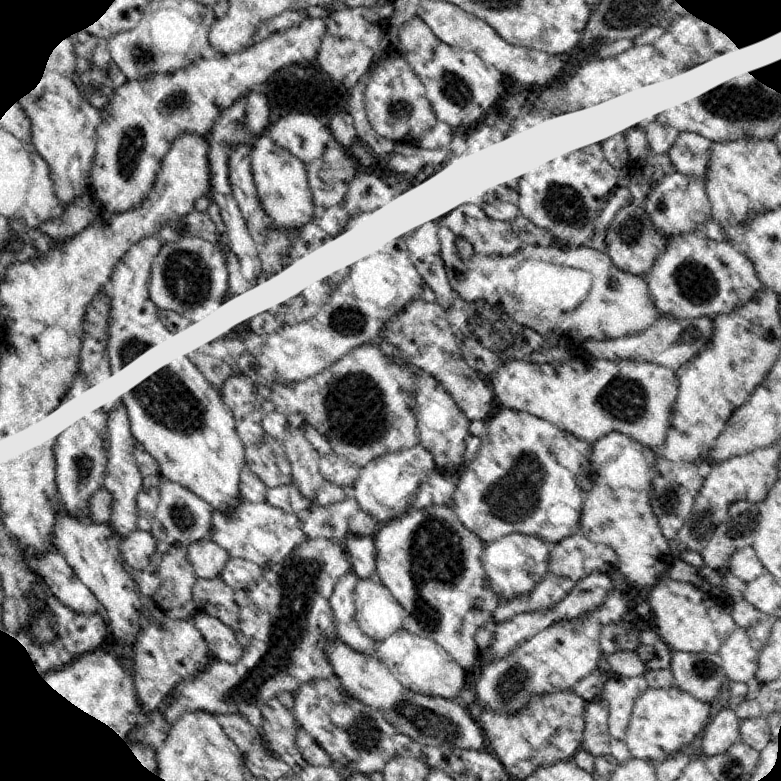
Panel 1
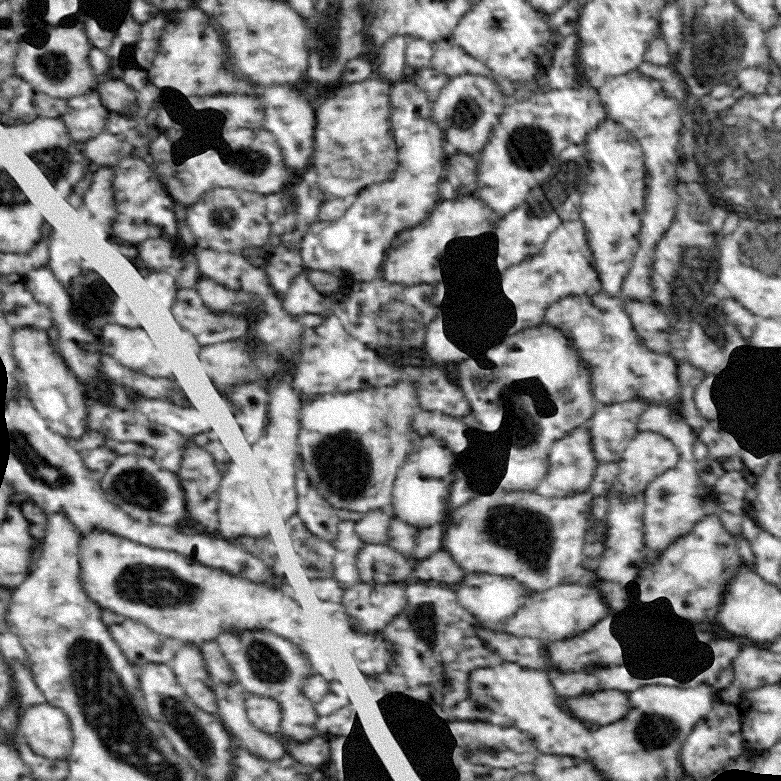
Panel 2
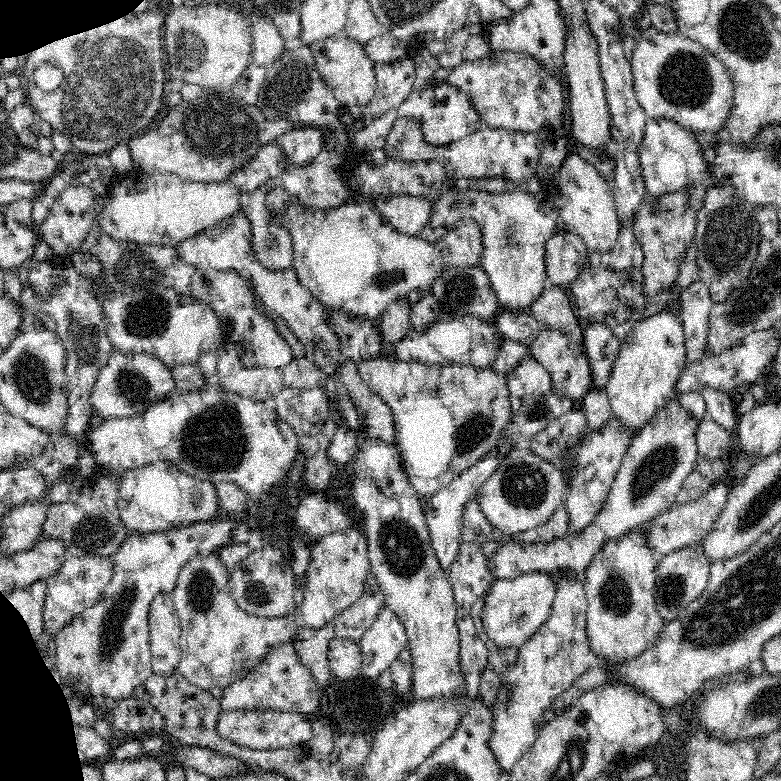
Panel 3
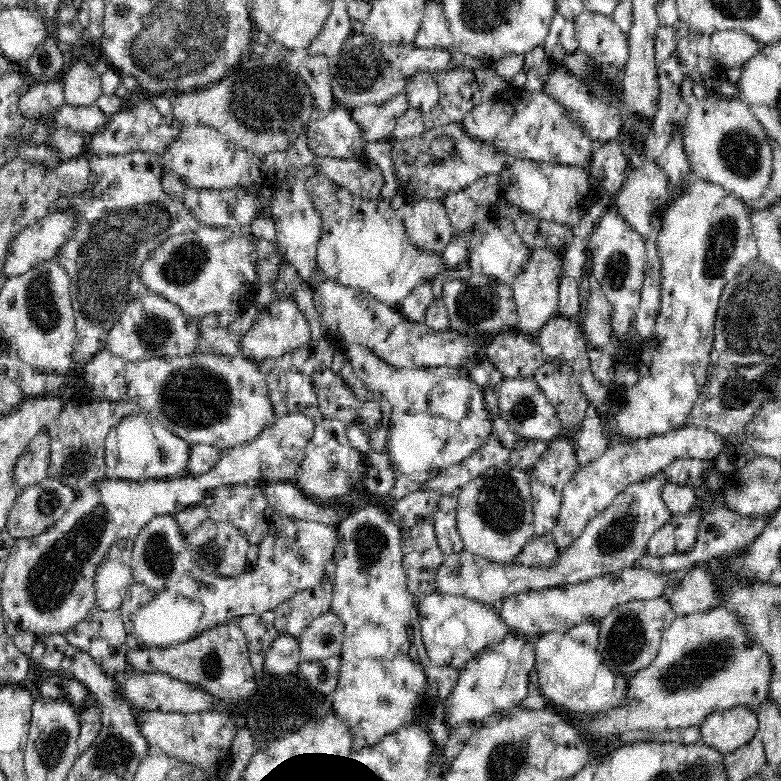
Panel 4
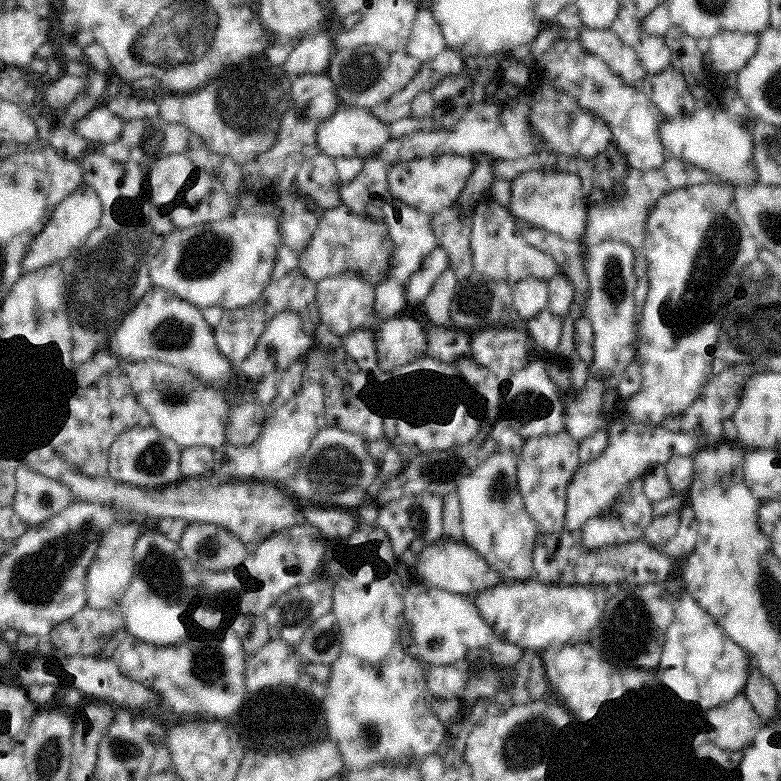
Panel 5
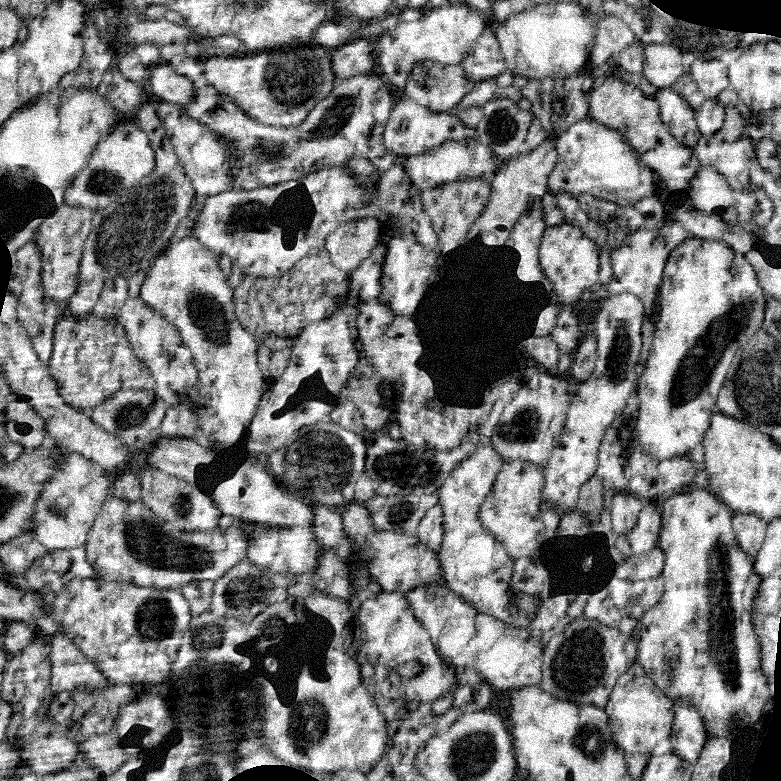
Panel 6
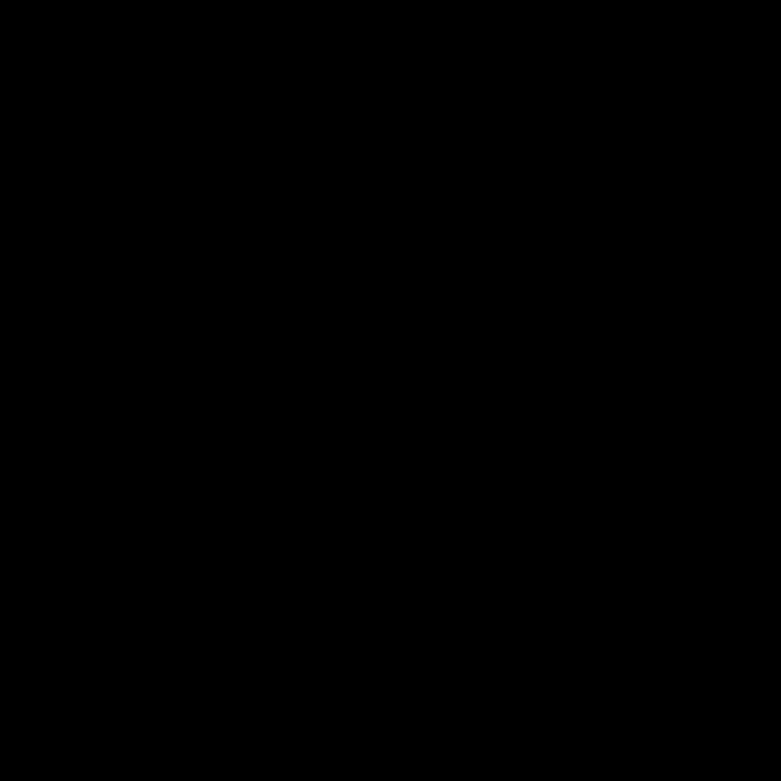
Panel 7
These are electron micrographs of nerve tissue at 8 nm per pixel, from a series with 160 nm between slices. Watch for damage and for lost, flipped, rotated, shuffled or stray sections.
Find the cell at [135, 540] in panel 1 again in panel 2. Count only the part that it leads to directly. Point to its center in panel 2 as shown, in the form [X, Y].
[264, 714]

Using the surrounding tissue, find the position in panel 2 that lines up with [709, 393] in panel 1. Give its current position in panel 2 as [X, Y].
[602, 223]

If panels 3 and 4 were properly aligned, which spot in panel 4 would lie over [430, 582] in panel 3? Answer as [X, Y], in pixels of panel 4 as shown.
[387, 586]

